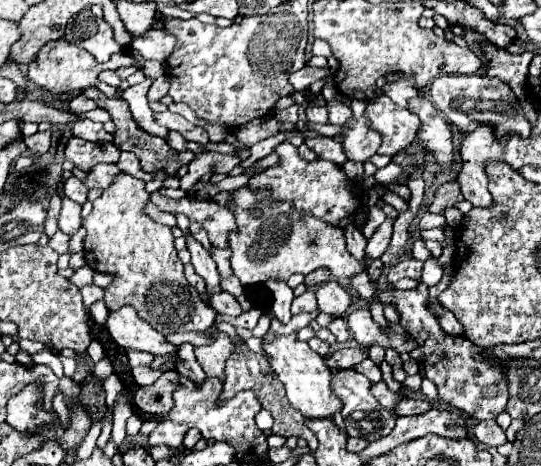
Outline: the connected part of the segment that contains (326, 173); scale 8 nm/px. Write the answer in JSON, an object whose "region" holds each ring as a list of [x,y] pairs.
{"region":[[[281,142],[275,150],[279,154],[279,166],[273,166],[269,170],[265,170],[263,174],[257,174],[251,178],[249,188],[271,188],[271,196],[275,200],[283,200],[283,202],[291,202],[299,212],[311,212],[315,218],[323,220],[323,222],[331,222],[337,224],[341,218],[351,216],[359,210],[361,200],[357,194],[347,190],[347,176],[343,174],[343,170],[333,164],[333,162],[325,162],[325,160],[315,160],[315,162],[305,162],[299,158],[297,148],[291,146],[289,142]]]}

